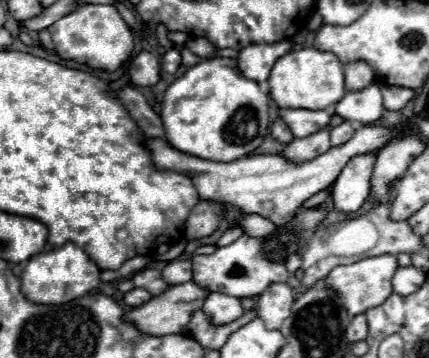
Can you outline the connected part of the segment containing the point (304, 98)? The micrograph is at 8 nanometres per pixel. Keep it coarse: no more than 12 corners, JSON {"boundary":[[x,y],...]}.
{"boundary":[[302,47],[270,73],[278,107],[326,109],[344,93],[336,55]]}

